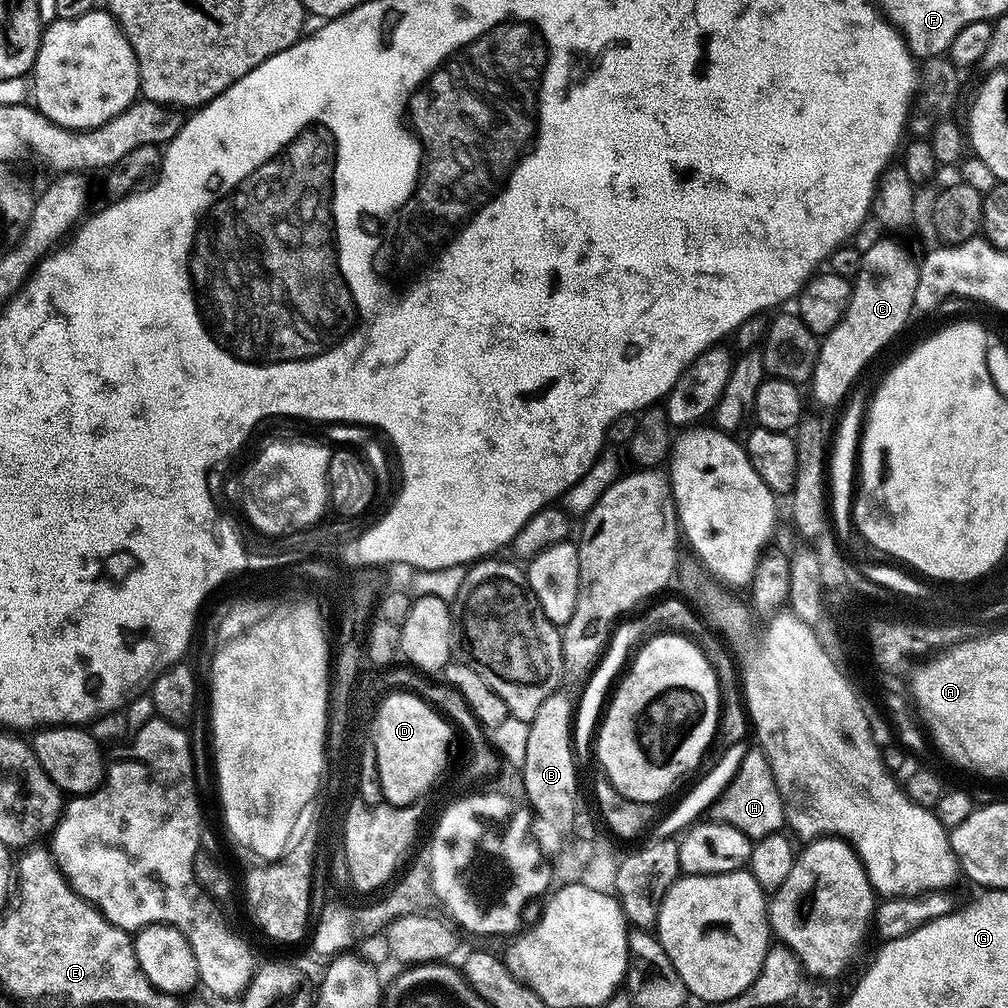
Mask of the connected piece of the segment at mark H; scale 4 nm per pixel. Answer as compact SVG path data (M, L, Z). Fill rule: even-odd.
M758 746L747 749L745 757L738 765L738 770L725 789L706 811L709 821L729 824L734 830L742 830L753 842L766 838L785 827L784 800L774 778L774 770L768 761L768 755Z

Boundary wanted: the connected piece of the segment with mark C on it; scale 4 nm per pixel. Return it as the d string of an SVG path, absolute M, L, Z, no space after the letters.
M884 239L888 240L880 240L868 249L863 249L861 268L854 277L848 309L840 319L840 324L823 337L810 389L812 388L813 398L824 408L831 404L839 405L849 395L853 385L861 379L860 371L907 326L908 319L914 316L914 290L918 290L920 273L917 261L912 261L911 254L902 245L892 241L895 239Z

